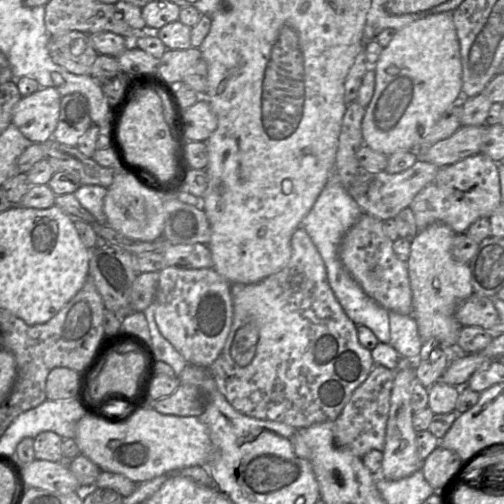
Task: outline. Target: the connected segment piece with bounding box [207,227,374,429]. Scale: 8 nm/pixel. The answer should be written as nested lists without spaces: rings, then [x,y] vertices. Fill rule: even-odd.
[[[303,228],[294,232],[291,248],[288,264],[277,273],[257,283],[230,285],[232,325],[221,353],[207,369],[219,392],[236,411],[299,429],[334,422],[353,391],[367,378],[374,362],[371,350],[359,342],[356,324],[336,299],[327,280],[323,258]]]

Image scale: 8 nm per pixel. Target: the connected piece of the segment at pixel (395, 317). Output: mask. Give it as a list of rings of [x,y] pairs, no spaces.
[[[389,311],[389,320],[389,344],[402,357],[409,360],[417,360],[422,346],[422,339],[414,317]]]

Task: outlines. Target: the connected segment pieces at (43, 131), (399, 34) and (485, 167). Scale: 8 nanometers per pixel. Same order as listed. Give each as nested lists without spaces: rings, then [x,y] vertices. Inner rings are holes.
[[[51,87],[22,97],[13,109],[11,123],[30,143],[45,143],[57,127],[61,98]]]
[[[452,12],[434,14],[395,32],[373,66],[375,84],[361,123],[363,144],[389,156],[416,150],[448,108],[462,96],[462,63]]]
[[[479,153],[441,167],[435,179],[415,196],[409,208],[418,231],[434,223],[443,223],[456,234],[463,234],[479,218],[489,218],[501,203],[498,164]]]

